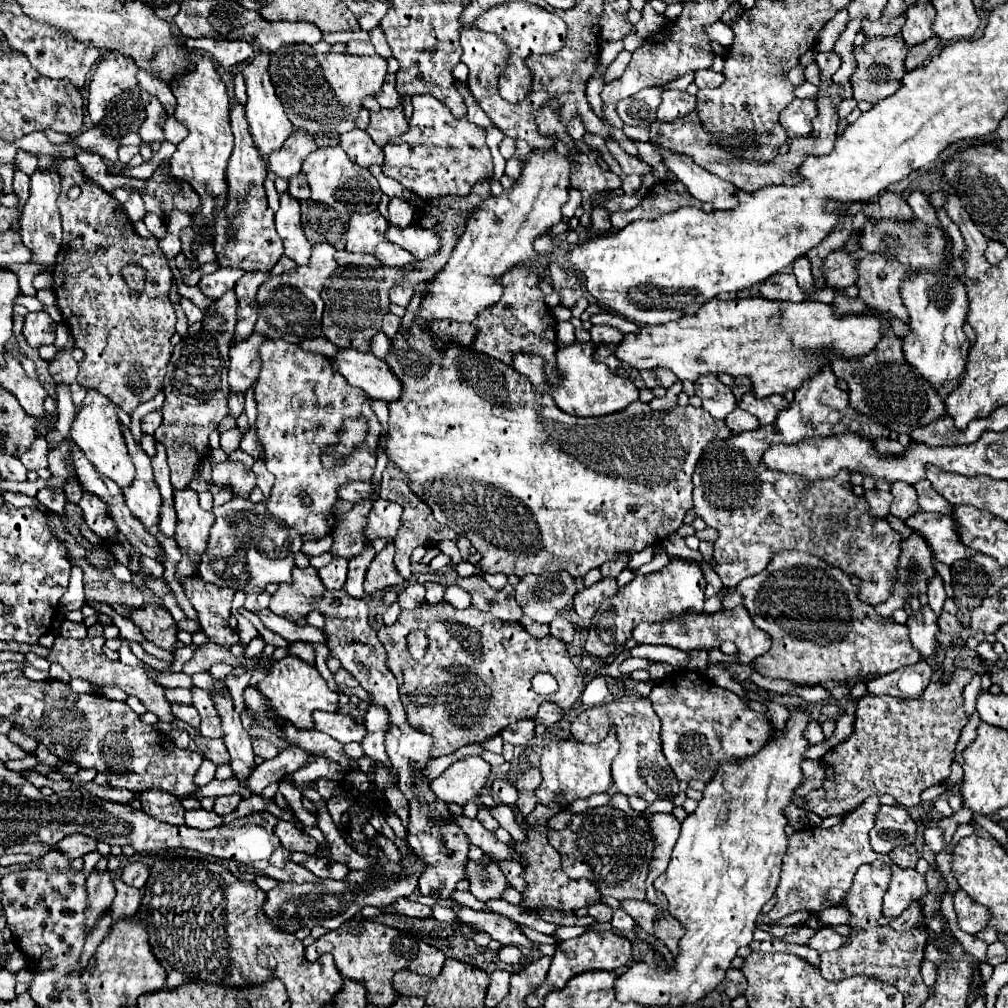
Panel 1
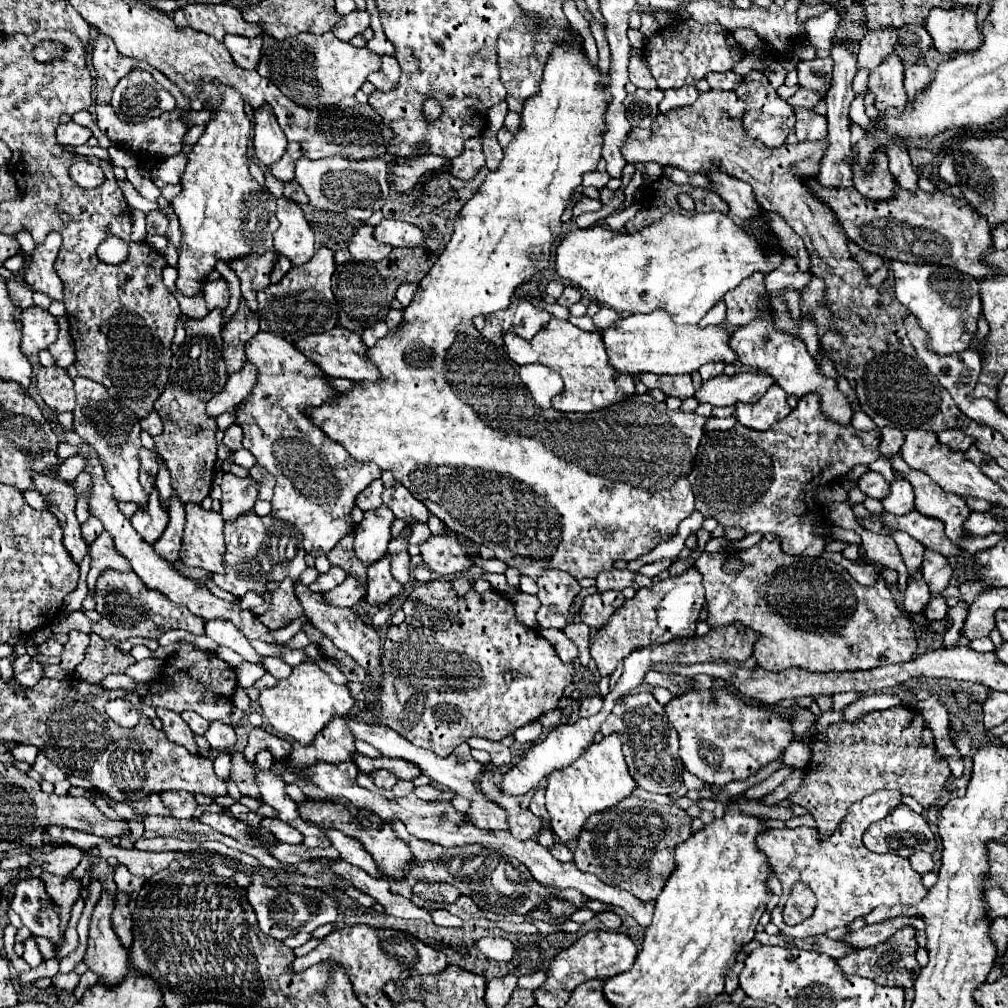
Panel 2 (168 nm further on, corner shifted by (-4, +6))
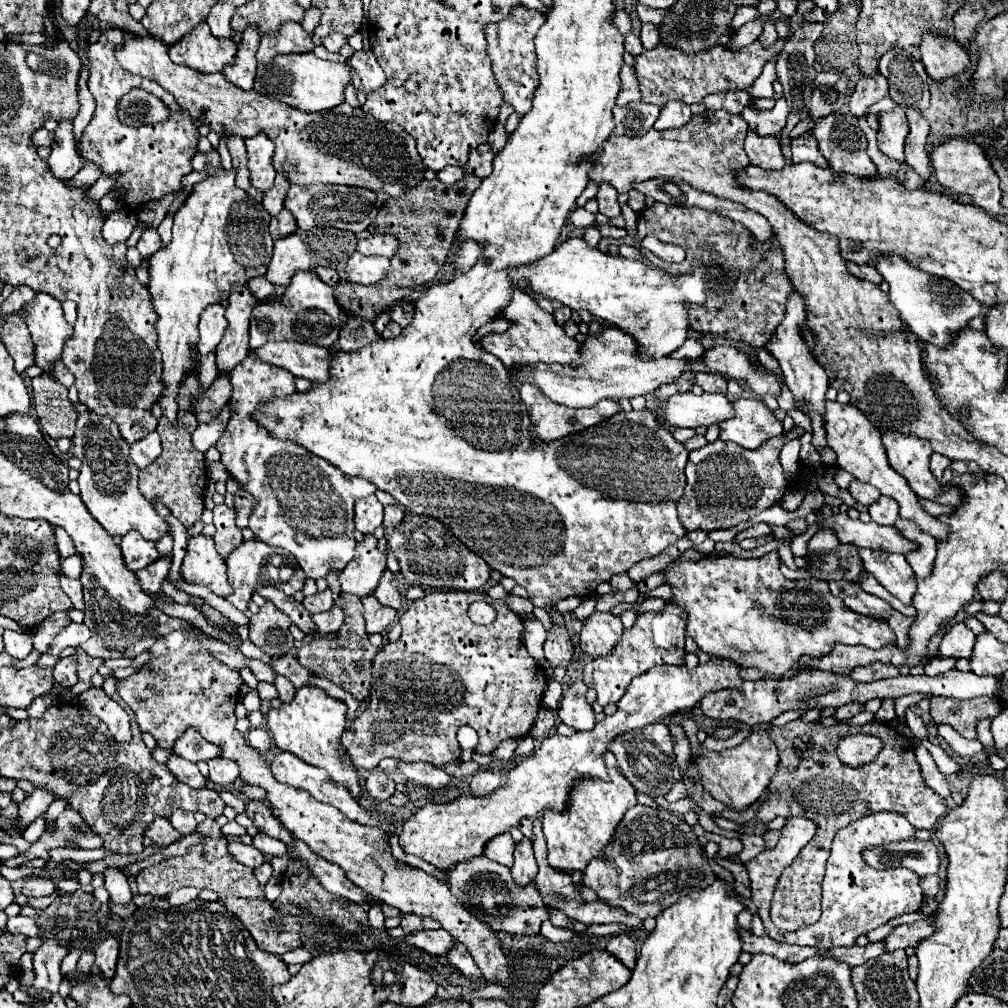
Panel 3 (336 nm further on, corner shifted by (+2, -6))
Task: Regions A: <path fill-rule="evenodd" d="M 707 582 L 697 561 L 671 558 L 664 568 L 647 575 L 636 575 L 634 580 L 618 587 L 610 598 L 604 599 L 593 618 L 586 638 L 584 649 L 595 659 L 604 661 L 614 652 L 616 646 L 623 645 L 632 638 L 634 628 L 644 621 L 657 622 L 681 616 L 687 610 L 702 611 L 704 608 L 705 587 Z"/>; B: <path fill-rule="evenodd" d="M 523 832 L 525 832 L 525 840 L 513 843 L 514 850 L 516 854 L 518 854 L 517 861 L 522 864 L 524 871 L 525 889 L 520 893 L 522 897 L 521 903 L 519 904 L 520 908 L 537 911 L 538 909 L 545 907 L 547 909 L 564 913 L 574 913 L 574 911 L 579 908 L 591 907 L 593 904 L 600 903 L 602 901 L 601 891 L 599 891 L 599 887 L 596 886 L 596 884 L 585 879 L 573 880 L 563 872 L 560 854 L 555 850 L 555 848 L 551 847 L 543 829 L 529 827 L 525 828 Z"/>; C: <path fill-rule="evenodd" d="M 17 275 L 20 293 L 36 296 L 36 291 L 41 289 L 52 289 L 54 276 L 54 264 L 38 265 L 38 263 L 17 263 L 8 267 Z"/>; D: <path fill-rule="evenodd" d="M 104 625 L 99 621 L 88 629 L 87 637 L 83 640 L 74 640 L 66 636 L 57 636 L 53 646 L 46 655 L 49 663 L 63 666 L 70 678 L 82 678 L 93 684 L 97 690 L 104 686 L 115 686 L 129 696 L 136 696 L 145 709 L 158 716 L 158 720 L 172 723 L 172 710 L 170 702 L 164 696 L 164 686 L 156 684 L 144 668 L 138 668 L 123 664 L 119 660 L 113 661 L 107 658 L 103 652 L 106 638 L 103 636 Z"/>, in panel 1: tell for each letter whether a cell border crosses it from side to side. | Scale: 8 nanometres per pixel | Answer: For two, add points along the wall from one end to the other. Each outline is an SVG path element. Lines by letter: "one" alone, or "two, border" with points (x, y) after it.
A: one
B: one
C: two, border (51, 273), (42, 271), (32, 280), (32, 285), (36, 290)
D: one

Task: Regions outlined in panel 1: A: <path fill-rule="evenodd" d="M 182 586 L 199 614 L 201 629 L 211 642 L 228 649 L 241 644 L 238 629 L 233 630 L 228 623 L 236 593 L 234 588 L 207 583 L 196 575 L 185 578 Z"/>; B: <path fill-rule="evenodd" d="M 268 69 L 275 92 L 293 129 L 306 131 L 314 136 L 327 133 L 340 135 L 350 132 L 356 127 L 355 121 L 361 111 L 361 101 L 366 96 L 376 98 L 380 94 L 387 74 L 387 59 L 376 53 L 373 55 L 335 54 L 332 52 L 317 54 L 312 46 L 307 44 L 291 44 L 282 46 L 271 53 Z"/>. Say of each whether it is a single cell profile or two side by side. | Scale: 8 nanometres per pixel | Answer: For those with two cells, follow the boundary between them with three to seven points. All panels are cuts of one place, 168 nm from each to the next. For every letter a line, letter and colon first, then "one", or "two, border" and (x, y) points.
A: one
B: one

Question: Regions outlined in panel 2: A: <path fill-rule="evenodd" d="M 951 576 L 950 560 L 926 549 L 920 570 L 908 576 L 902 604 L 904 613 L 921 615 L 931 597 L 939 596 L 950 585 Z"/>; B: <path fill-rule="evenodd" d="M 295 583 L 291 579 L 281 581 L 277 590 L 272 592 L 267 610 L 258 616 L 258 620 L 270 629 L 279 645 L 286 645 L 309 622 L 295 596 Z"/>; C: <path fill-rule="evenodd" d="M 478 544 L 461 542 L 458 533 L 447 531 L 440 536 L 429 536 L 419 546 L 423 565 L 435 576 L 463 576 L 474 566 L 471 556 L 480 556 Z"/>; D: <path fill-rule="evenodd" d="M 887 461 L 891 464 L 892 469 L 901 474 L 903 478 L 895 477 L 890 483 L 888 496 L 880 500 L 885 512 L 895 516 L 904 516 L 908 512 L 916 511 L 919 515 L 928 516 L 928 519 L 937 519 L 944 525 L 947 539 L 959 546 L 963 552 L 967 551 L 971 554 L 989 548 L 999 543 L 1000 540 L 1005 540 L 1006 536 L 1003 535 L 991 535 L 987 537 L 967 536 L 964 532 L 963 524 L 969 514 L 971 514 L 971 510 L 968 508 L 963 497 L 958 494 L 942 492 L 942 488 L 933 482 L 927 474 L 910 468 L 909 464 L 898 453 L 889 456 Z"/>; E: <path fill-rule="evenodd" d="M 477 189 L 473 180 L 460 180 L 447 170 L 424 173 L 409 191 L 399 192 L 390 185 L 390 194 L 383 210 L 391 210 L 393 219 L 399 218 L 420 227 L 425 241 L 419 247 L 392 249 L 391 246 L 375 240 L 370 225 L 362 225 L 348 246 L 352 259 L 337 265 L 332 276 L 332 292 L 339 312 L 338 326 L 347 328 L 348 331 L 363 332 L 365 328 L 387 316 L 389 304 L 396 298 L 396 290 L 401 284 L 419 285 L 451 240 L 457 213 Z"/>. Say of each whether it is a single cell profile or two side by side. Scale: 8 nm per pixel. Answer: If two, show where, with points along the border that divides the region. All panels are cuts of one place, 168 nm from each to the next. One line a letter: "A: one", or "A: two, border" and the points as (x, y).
A: two, border (921, 570), (921, 575), (928, 585), (928, 590), (933, 595)
B: two, border (304, 614), (284, 626), (271, 631)
C: one
D: two, border (902, 478), (911, 486), (911, 491), (914, 495), (914, 510)
E: two, border (392, 249), (386, 257), (375, 262), (352, 260)

